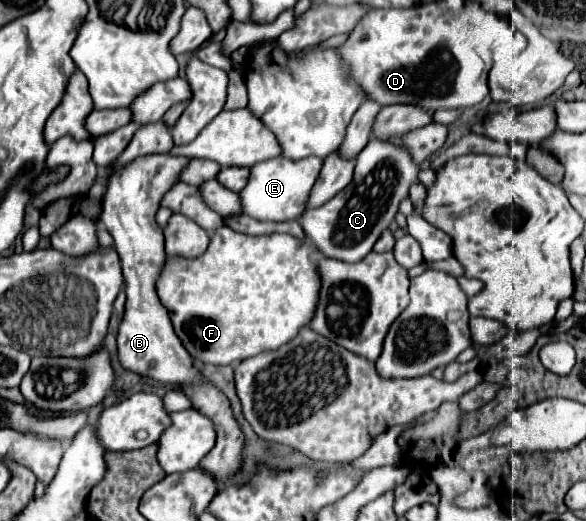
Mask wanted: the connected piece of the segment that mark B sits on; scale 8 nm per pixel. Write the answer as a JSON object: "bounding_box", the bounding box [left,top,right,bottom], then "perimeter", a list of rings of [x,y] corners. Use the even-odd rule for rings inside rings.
{"bounding_box":[102,154,244,484],"perimeter":[[[154,154],[134,160],[122,172],[110,172],[110,184],[102,202],[102,222],[114,238],[126,284],[126,312],[118,328],[120,364],[126,370],[150,376],[160,382],[182,384],[182,390],[192,398],[194,410],[210,416],[216,422],[216,446],[208,452],[208,456],[204,456],[200,466],[208,470],[220,484],[224,484],[224,480],[240,468],[244,436],[232,416],[228,398],[218,388],[208,384],[192,366],[192,358],[172,328],[170,312],[156,294],[156,280],[166,264],[164,228],[156,222],[156,212],[160,210],[160,202],[166,192],[180,182],[180,174],[188,162],[190,158],[186,156]]]}

